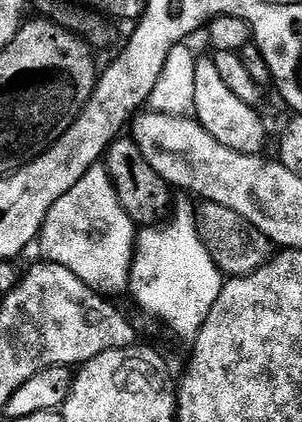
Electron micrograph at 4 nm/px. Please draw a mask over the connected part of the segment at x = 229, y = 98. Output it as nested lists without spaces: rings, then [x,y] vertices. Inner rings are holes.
[[[199,59],[194,65],[194,110],[193,115],[198,123],[224,146],[237,152],[259,155],[263,151],[262,143],[266,140],[266,128],[258,117],[257,107],[244,102],[232,94],[228,82],[220,78],[220,70],[214,65],[213,59]]]

